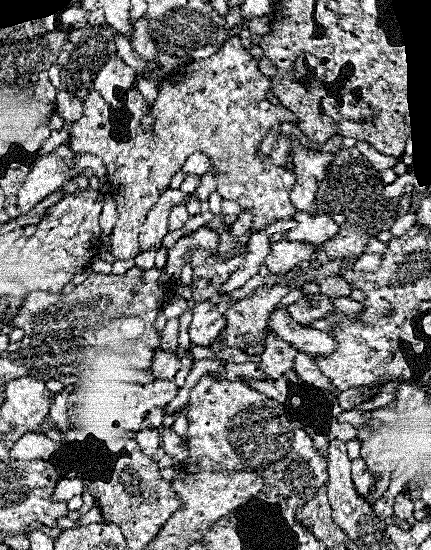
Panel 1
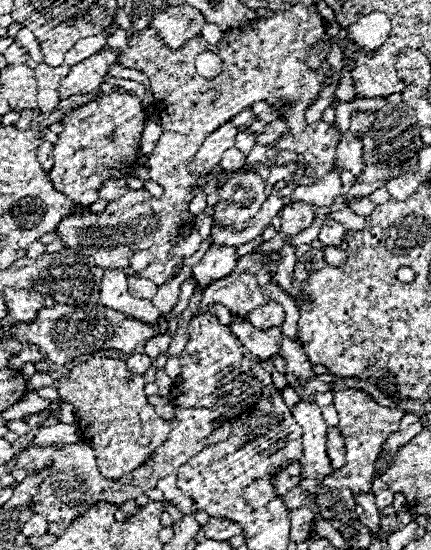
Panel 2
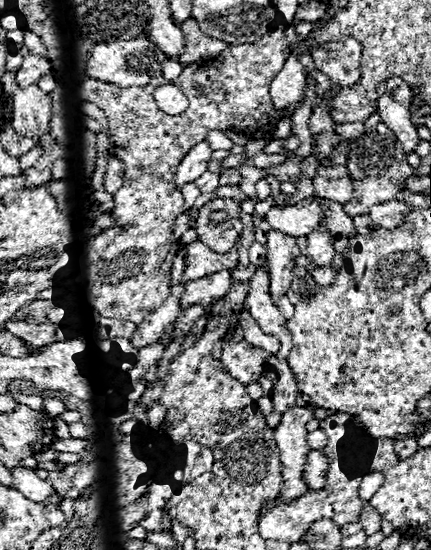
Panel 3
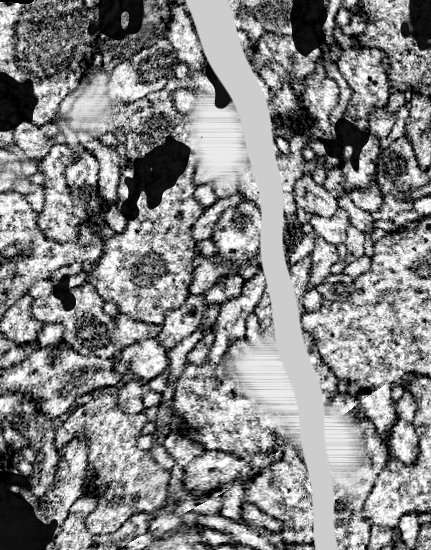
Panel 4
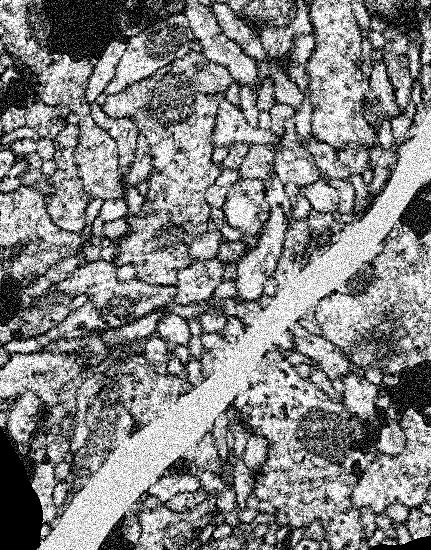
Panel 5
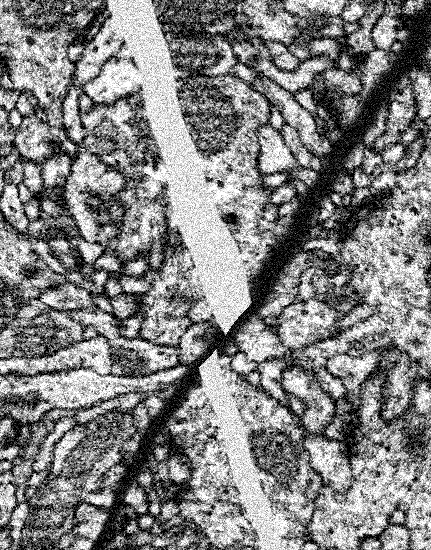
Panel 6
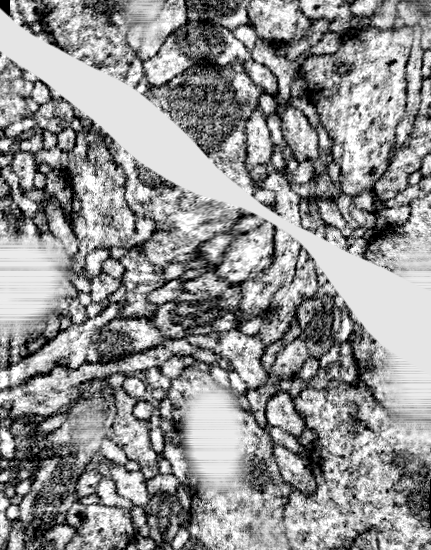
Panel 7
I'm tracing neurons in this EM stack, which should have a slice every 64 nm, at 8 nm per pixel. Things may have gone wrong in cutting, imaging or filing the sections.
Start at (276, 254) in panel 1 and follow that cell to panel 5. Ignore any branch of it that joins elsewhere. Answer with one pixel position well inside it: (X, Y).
(318, 223)

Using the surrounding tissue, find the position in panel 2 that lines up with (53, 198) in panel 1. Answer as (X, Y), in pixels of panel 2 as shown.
(91, 101)

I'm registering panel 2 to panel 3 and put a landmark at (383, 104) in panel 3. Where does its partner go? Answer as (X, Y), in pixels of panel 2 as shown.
(404, 82)

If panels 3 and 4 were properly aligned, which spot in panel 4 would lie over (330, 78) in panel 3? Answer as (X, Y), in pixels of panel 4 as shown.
(361, 88)

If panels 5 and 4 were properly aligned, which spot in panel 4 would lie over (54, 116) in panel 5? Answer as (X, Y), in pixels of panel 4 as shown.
(40, 133)

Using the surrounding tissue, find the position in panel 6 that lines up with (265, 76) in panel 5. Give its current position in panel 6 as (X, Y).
(316, 121)

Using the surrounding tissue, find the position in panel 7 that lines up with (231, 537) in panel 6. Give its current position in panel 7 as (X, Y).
(230, 549)

